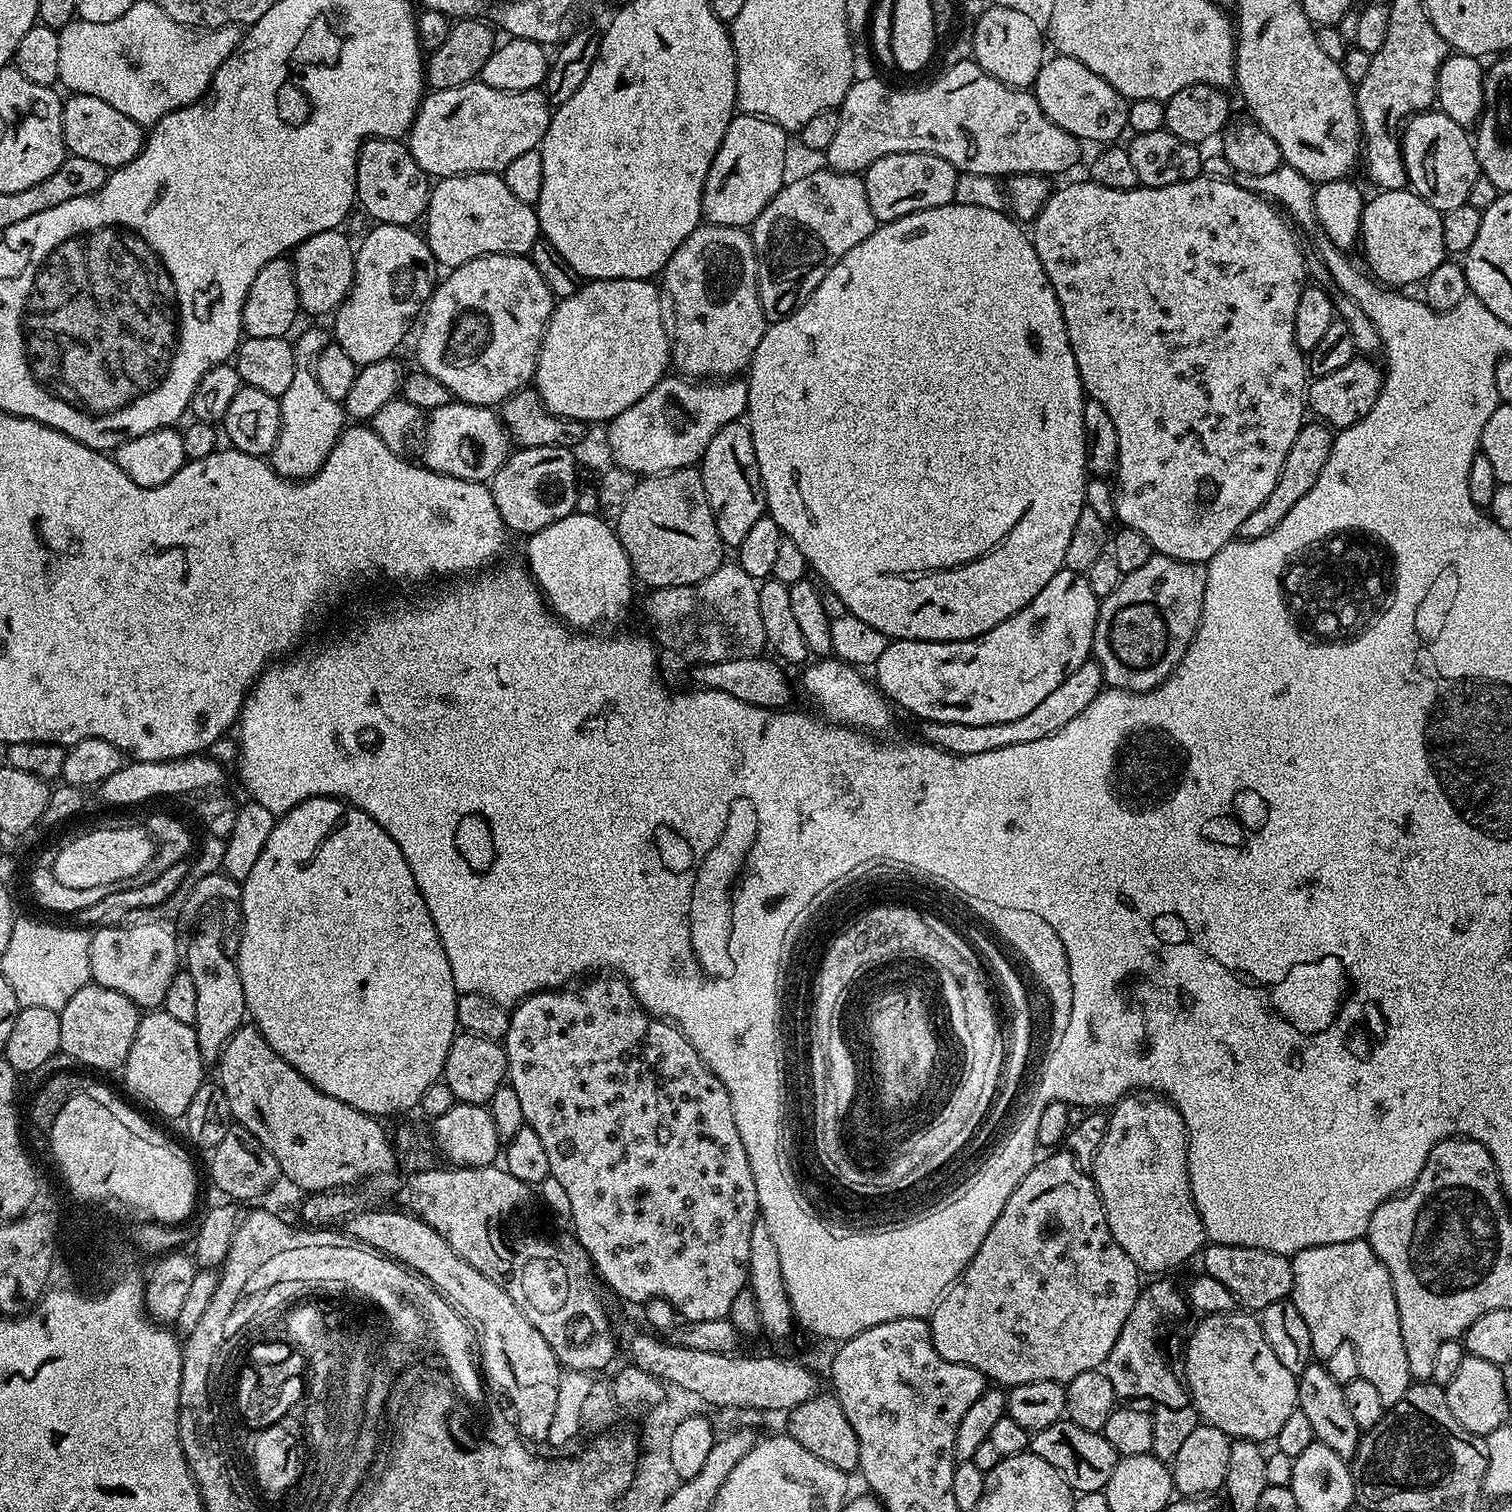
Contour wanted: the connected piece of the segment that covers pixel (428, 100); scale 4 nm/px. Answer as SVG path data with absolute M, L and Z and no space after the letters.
M479 82L437 88L429 91L420 101L420 108L408 130L406 143L414 162L422 166L429 178L458 176L466 172L495 172L503 174L510 162L521 157L526 151L539 149L546 130L552 121L554 108L540 88L507 92L494 90Z

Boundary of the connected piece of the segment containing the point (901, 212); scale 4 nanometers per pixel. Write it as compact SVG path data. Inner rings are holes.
M903 152L878 158L878 162L864 169L862 179L866 186L866 198L870 198L870 210L874 210L877 221L887 222L918 210L953 203L957 175L956 168L950 166L946 158L925 152Z

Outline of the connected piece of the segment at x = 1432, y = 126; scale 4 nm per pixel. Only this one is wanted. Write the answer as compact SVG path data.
M1439 110L1417 112L1402 128L1402 151L1411 191L1419 194L1426 202L1430 202L1430 206L1437 208L1441 214L1454 210L1454 206L1467 204L1470 186L1474 186L1474 178L1478 178L1482 174L1480 163L1473 155L1473 141L1470 139L1469 133L1467 136L1464 132L1467 132L1465 125L1454 122L1454 118L1450 118Z

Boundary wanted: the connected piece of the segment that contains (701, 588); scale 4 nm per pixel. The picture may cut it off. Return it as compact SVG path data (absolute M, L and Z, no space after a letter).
M739 563L721 564L718 570L714 570L714 574L702 578L702 582L673 588L654 588L647 595L644 612L648 615L648 624L652 627L651 635L655 643L661 649L669 648L670 651L677 652L684 660L692 660L693 665L717 664L734 658L758 656L765 651L762 614L758 614L758 582L750 574L746 574Z

